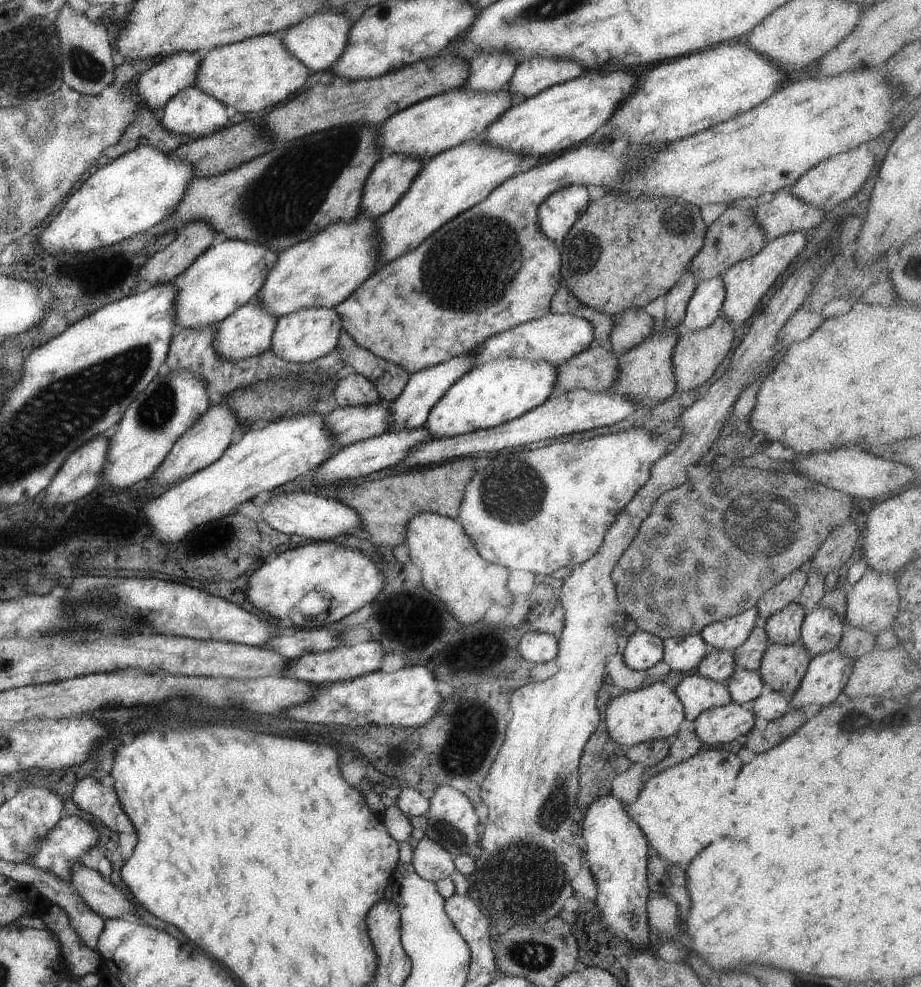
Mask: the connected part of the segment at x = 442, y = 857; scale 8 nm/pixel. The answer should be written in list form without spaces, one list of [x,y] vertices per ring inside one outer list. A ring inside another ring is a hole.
[[[425,836],[418,840],[412,850],[410,863],[423,880],[432,883],[447,878],[455,870],[453,857]]]

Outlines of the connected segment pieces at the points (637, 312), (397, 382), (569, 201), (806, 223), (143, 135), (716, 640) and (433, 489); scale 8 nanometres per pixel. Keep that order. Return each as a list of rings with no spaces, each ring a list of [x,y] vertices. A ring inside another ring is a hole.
[[[643,308],[627,309],[622,312],[621,322],[612,326],[609,344],[612,352],[620,355],[631,350],[642,340],[653,334],[657,322],[649,317]]]
[[[342,328],[336,347],[341,348],[344,364],[349,364],[355,373],[370,380],[381,400],[390,403],[399,396],[410,375],[404,368],[357,346]]]
[[[567,185],[547,195],[537,207],[537,224],[554,243],[561,242],[571,225],[587,208],[587,188]]]
[[[787,193],[758,197],[752,212],[756,224],[764,231],[765,242],[791,231],[805,232],[827,215],[827,211]]]
[[[141,105],[119,140],[113,146],[104,148],[101,155],[114,159],[143,144],[168,154],[185,142],[186,137],[166,131],[155,118],[153,110]]]
[[[753,606],[736,615],[713,621],[699,633],[710,649],[733,650],[747,640],[757,616],[757,609]]]
[[[474,456],[460,457],[456,460],[451,459],[447,464],[441,463],[431,467],[423,467],[423,470],[411,468],[409,472],[395,474],[395,476],[390,475],[379,481],[364,481],[355,486],[347,484],[345,488],[349,488],[349,490],[343,490],[337,496],[341,496],[341,502],[348,507],[353,507],[360,516],[362,528],[359,529],[359,536],[361,538],[367,536],[372,544],[387,544],[387,546],[394,547],[404,542],[407,521],[417,513],[435,513],[456,520],[464,486],[476,470],[474,459]]]

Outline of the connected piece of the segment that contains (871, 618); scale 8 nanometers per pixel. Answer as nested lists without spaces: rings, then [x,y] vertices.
[[[867,568],[859,580],[847,589],[845,623],[857,627],[870,635],[876,636],[880,630],[888,630],[897,614],[899,596],[895,588],[895,580],[885,573],[878,573]]]

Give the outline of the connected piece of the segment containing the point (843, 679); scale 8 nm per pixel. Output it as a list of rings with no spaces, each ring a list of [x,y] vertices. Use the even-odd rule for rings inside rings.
[[[837,648],[826,653],[814,656],[808,662],[804,675],[801,677],[799,686],[788,700],[788,706],[791,709],[801,709],[807,704],[817,704],[817,706],[826,707],[833,704],[835,698],[849,678],[852,671],[853,660],[843,656]]]

